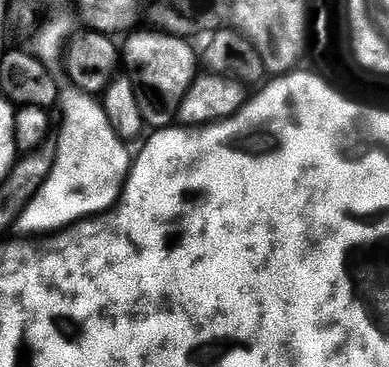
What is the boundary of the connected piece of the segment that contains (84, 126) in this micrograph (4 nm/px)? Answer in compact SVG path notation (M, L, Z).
M66 88L66 91L61 91L60 94L60 106L62 102L62 118L66 122L82 122L78 127L75 128L74 131L71 132L70 138L70 146L74 151L71 152L70 158L66 158L66 150L59 148L56 152L56 160L54 161L54 172L52 175L52 187L54 186L54 195L51 196L50 202L55 206L58 210L82 210L80 212L82 218L93 218L95 214L103 214L105 210L109 210L111 206L114 205L115 202L118 201L122 196L122 187L126 184L126 178L130 175L130 167L132 165L132 154L129 154L127 143L123 142L121 138L119 138L117 132L115 130L111 130L109 125L106 123L106 113L104 112L104 108L102 107L101 101L93 94L85 94L84 91L79 90L77 88Z

